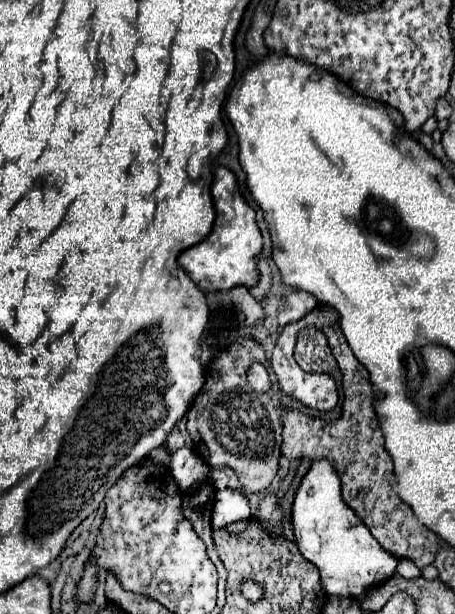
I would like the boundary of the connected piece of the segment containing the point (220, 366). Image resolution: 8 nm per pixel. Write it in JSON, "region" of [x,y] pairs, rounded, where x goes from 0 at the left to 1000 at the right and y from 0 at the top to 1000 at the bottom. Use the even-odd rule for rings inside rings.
{"region":[[[525,552],[521,559],[481,572],[473,585],[451,598],[451,627],[433,643],[424,663],[411,673],[411,702],[424,715],[433,738],[464,761],[508,761],[538,803],[582,800],[609,774],[613,728],[618,728],[618,689],[613,663],[662,666],[657,653],[622,643],[609,627],[609,614],[591,596],[600,635],[593,640],[560,640],[543,630],[543,601],[556,588],[569,588],[589,603],[589,586],[574,562],[556,552]],[[464,598],[477,611],[464,611]]]}

